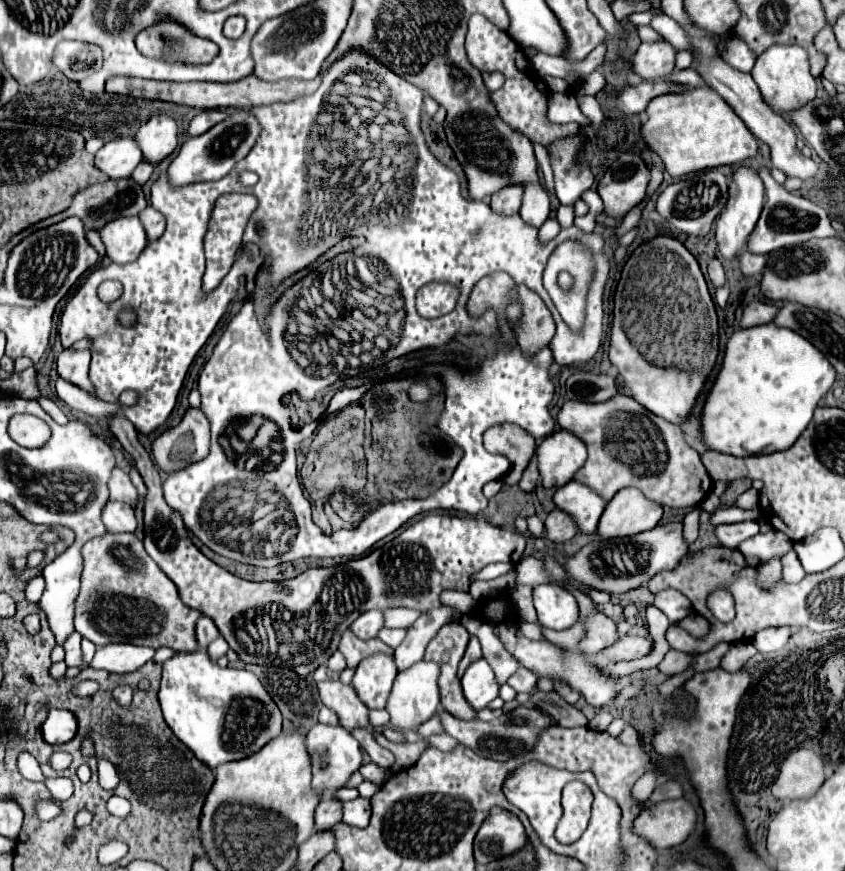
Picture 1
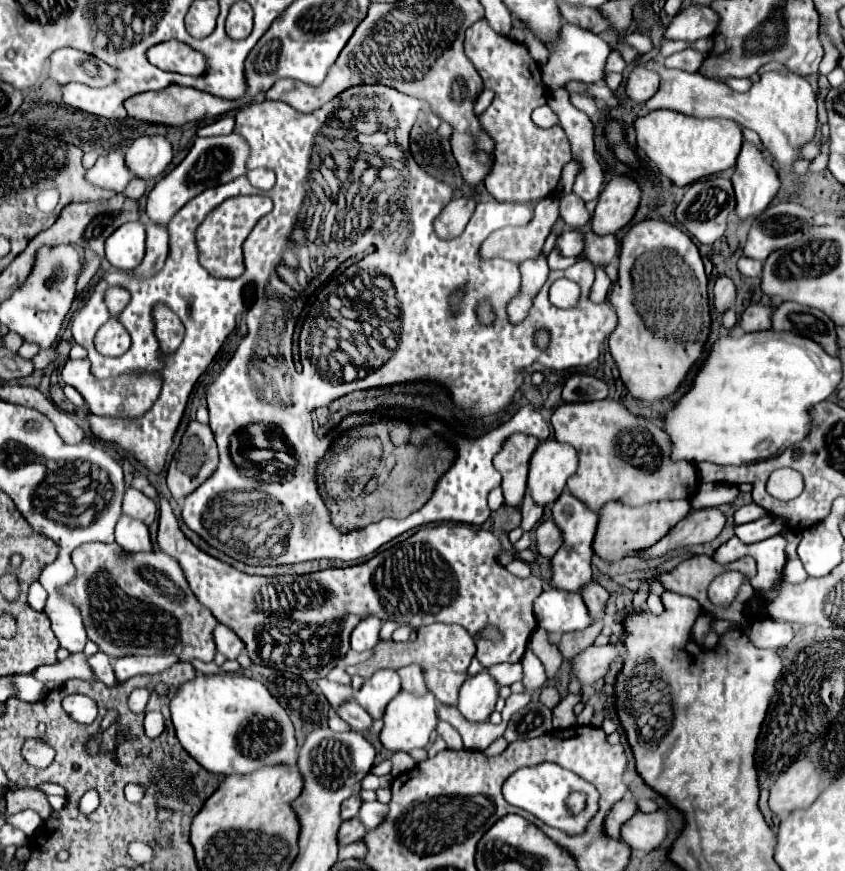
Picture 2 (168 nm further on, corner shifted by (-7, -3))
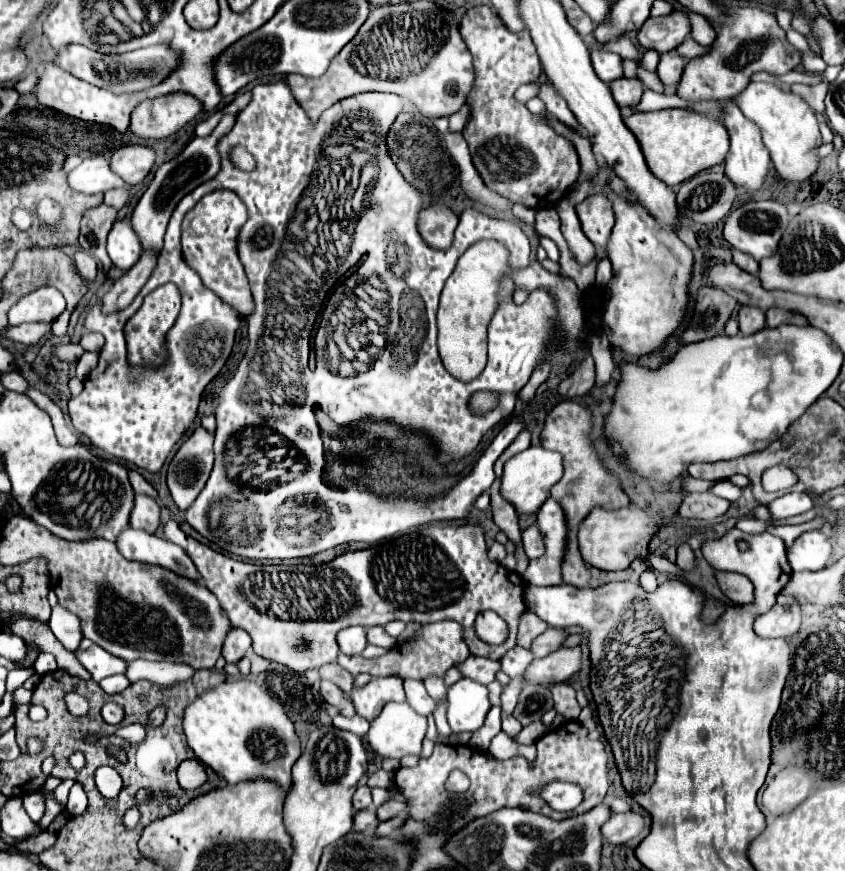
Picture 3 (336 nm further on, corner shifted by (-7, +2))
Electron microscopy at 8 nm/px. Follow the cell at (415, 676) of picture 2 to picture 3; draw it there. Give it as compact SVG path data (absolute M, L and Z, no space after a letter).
M405 680L405 692L407 702L415 712L421 712L421 716L429 716L435 710L435 700L427 694L423 682L417 680Z

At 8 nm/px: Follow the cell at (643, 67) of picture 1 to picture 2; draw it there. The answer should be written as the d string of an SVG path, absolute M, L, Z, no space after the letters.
M635 65L627 79L627 95L633 101L643 103L653 97L653 93L659 89L659 83L661 77L653 69L647 69L645 65Z

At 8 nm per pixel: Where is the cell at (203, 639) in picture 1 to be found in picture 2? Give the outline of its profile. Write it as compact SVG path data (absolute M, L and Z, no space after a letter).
M217 625L213 631L213 639L217 645L217 651L221 651L227 659L237 659L237 655L243 651L243 641L225 625Z

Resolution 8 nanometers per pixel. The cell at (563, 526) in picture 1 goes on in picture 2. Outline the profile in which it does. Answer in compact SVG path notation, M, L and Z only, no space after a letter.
M543 521L535 529L535 541L537 541L537 553L543 557L553 557L557 549L561 547L561 529L553 525L553 521Z

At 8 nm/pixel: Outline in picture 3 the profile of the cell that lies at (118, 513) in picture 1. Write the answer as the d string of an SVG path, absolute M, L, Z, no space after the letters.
M127 526L117 540L117 548L127 560L157 564L157 566L169 568L171 572L181 574L193 582L199 582L199 584L203 582L201 574L197 572L193 560L185 554L185 550L165 538L159 538L149 532Z

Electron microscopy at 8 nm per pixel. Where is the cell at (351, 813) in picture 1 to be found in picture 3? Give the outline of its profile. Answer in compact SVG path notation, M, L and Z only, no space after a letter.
M389 800L389 802L385 802L381 808L377 808L377 818L379 818L379 820L389 820L389 818L393 818L393 816L401 814L405 808L407 808L407 804L405 804L405 802Z

